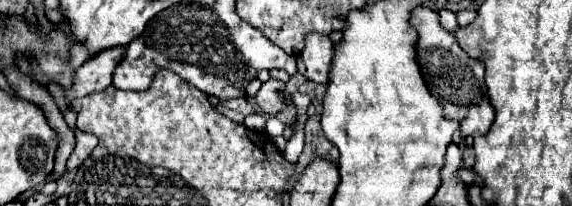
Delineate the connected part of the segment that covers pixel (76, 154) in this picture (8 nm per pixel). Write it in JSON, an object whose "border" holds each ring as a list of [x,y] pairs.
{"border":[[[75,129],[75,139],[77,139],[75,149],[73,149],[73,153],[71,153],[69,161],[67,161],[67,169],[69,171],[77,169],[91,155],[91,151],[97,147],[97,137],[89,135],[89,133],[83,133],[79,129]]]}

